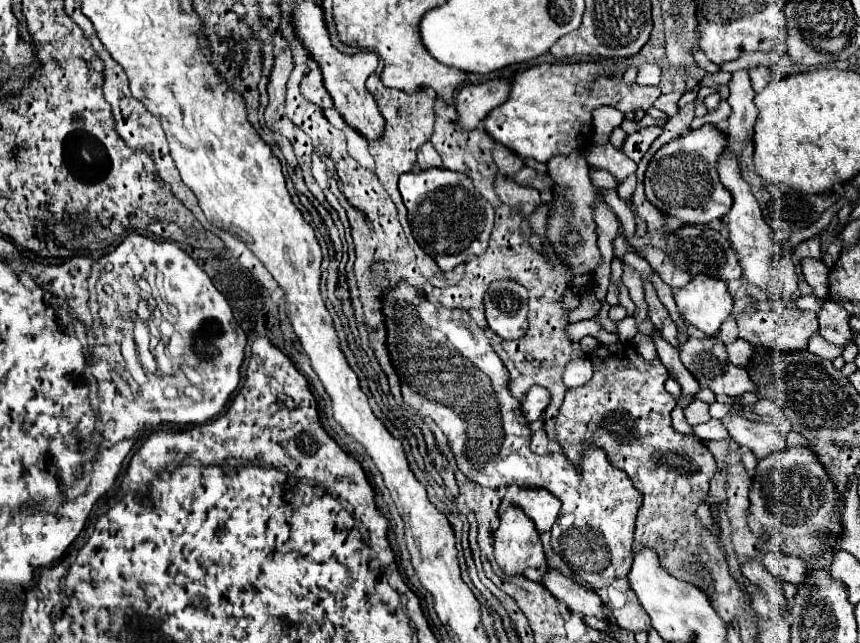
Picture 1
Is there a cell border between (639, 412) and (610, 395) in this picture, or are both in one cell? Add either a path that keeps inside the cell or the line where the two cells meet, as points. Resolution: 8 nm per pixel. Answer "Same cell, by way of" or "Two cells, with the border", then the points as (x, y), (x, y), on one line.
Same cell, by way of (627, 397)

